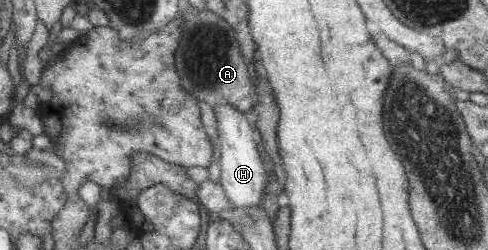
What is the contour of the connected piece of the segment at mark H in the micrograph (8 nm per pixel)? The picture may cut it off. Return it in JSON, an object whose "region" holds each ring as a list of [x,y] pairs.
{"region":[[[217,103],[213,108],[215,128],[220,146],[220,177],[225,196],[231,201],[232,209],[245,209],[259,205],[266,186],[267,175],[255,142],[255,128],[250,126],[240,110],[225,103]]]}

